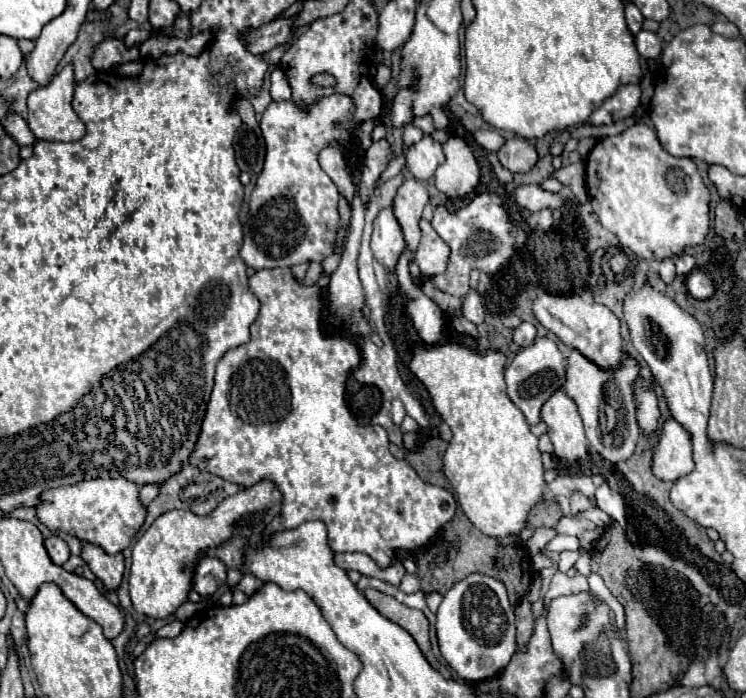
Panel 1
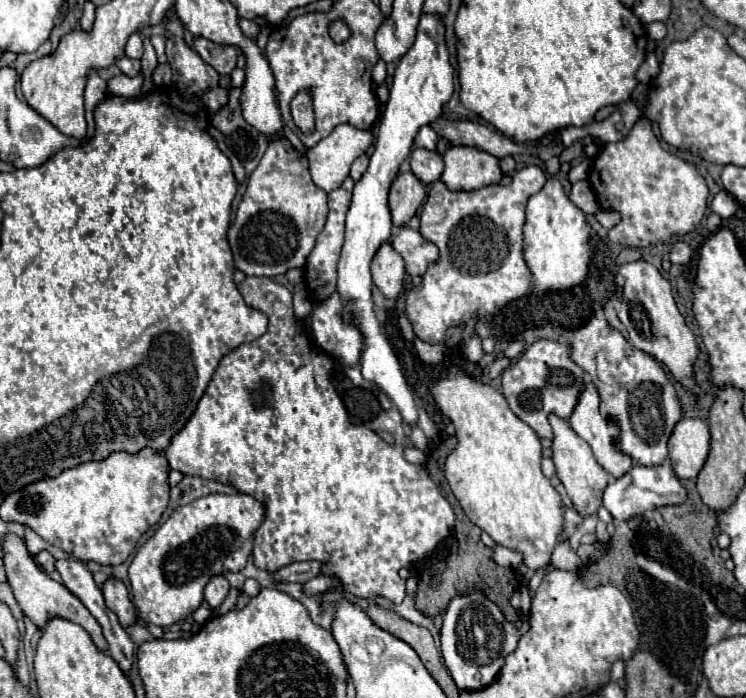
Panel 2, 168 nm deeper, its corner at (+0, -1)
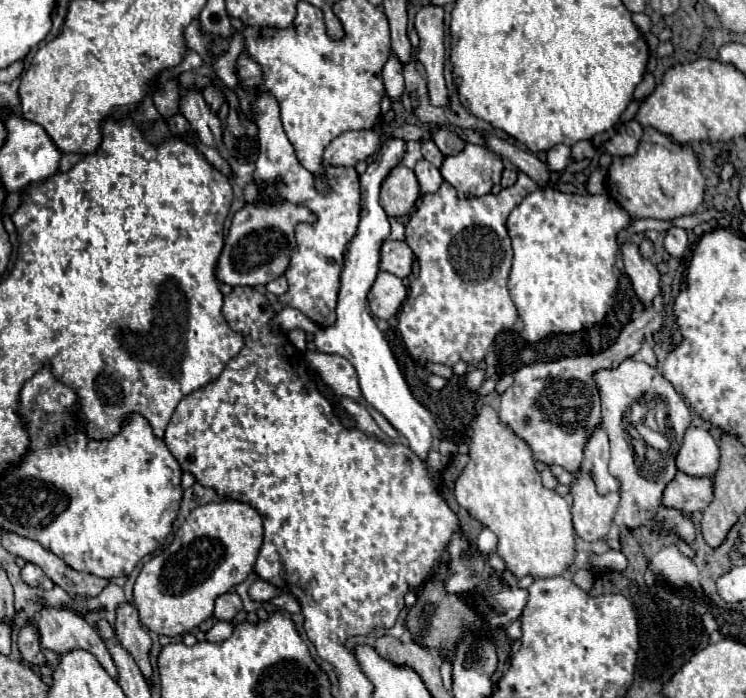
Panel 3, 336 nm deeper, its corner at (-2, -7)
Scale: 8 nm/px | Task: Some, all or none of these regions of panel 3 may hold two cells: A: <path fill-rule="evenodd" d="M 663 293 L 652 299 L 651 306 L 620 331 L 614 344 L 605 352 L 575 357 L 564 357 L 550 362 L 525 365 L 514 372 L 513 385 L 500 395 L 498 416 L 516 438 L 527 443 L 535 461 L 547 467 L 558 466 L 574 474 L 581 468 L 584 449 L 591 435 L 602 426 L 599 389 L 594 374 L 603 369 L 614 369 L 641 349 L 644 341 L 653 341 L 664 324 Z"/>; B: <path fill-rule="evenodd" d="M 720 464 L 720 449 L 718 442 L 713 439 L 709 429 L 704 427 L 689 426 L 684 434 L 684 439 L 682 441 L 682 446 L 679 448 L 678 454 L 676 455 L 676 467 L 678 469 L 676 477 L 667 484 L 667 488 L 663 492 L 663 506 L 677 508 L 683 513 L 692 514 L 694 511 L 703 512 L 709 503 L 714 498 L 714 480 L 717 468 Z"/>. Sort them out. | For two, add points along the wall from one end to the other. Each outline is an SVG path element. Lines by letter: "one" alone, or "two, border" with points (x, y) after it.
A: one
B: two, border (678, 470), (691, 475), (708, 475), (711, 478)

